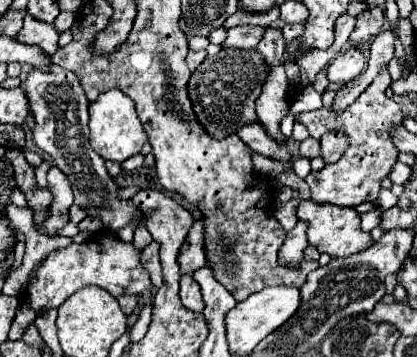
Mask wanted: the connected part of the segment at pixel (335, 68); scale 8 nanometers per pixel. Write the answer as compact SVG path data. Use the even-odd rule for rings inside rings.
M347 47L343 49L345 53L341 53L335 61L331 61L329 65L329 81L351 81L357 75L361 75L363 67L365 67L365 55L357 49L357 47Z

